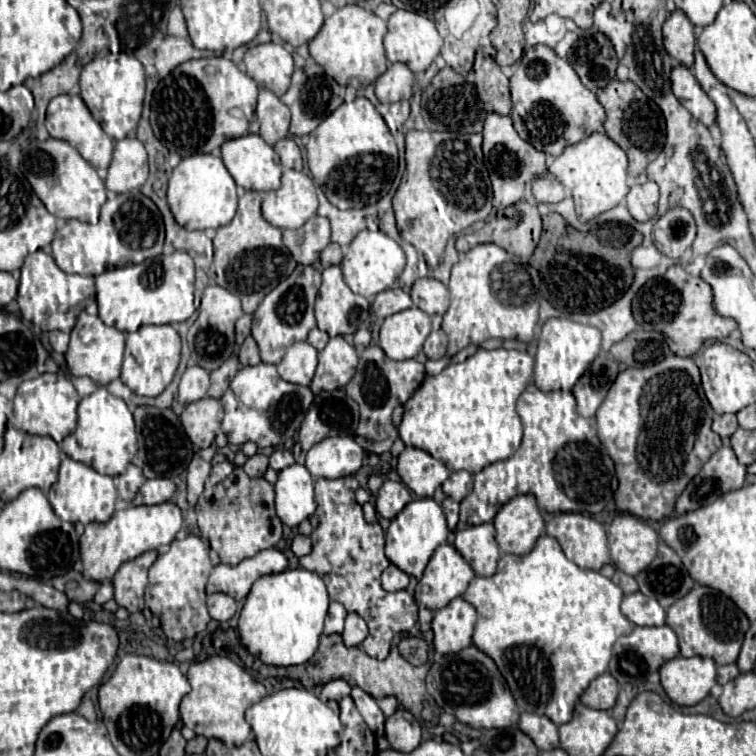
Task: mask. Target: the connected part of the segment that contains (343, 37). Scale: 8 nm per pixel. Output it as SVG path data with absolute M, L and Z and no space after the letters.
M347 4L339 8L333 16L329 16L319 30L319 34L309 42L311 58L325 68L325 72L335 78L341 86L367 86L373 84L385 70L387 58L383 50L383 38L387 34L387 22L367 12L355 4Z

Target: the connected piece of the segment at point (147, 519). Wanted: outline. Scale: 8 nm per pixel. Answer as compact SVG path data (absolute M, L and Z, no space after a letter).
M163 502L157 506L127 506L113 514L105 524L87 524L79 540L79 556L83 562L85 580L111 580L119 566L127 560L141 556L147 550L157 550L165 544L171 544L175 534L183 526L183 516L179 506L173 502Z

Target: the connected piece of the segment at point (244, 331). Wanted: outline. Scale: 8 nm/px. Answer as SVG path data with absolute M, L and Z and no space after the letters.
M243 314L243 316L237 320L237 346L241 346L243 340L249 336L249 332L251 332L251 322L253 322L253 316L251 316L251 314Z

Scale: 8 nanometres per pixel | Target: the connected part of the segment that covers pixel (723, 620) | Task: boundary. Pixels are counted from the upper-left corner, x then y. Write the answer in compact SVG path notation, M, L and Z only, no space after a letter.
M695 584L693 590L687 596L683 596L683 600L677 600L667 610L667 626L675 630L679 638L681 654L685 658L705 656L705 658L713 658L721 666L737 660L743 644L743 636L749 628L749 620L725 594L721 594L719 590Z

